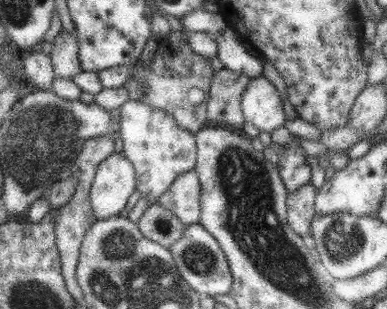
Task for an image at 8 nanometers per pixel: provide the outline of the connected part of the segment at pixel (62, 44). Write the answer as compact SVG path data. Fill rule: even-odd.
M62 29L53 42L50 53L55 65L55 74L61 78L74 78L82 69L78 33Z

